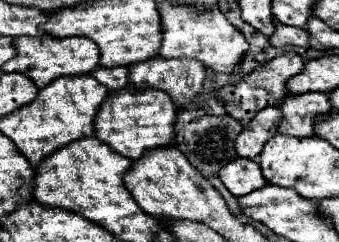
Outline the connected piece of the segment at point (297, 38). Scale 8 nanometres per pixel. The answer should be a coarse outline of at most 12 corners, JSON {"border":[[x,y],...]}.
{"border":[[283,26],[269,38],[271,46],[309,48],[307,30]]}

